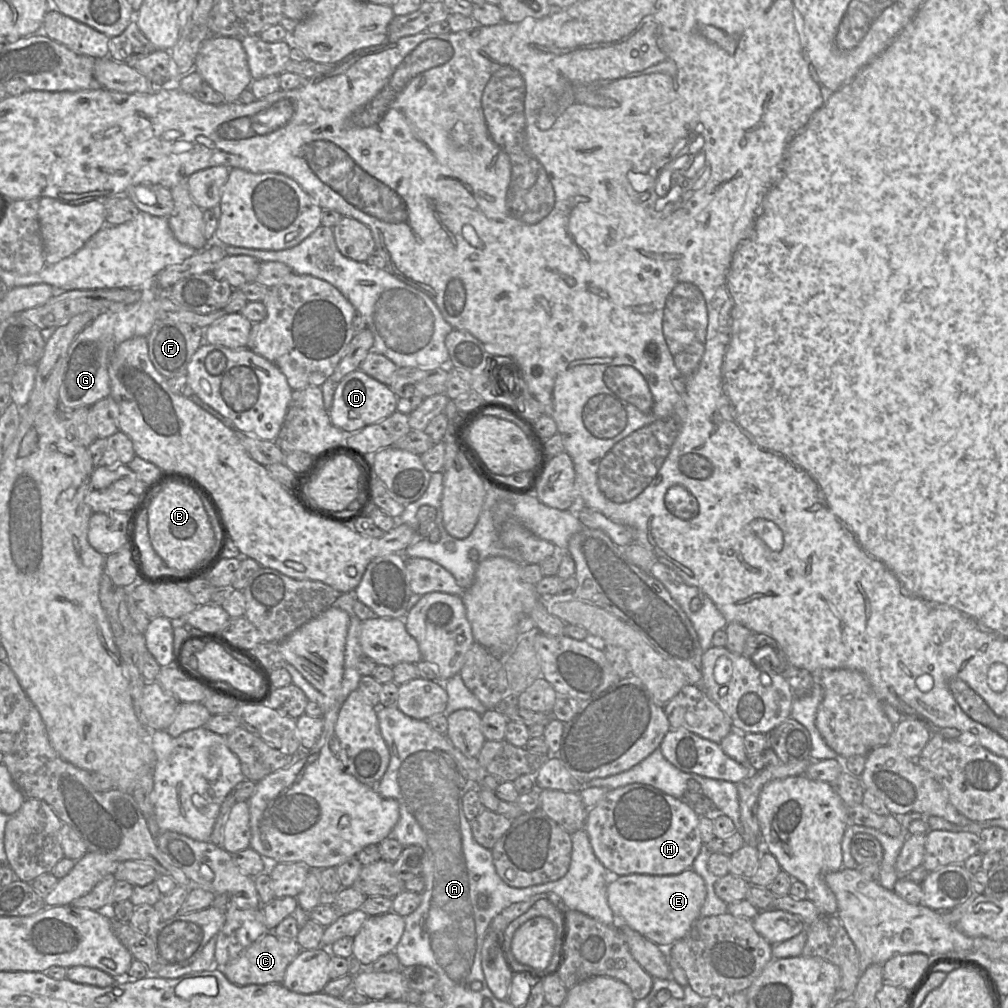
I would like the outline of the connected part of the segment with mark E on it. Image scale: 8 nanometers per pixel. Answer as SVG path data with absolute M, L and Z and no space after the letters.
M693 869L677 875L629 874L607 884L607 901L614 916L660 947L683 938L700 917L707 889Z

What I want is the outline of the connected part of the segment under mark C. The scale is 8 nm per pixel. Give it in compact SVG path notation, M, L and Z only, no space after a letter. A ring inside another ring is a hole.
M268 932L252 943L236 958L221 969L230 982L238 986L251 984L282 983L288 965L301 952L302 948L294 940L282 940L273 932Z

